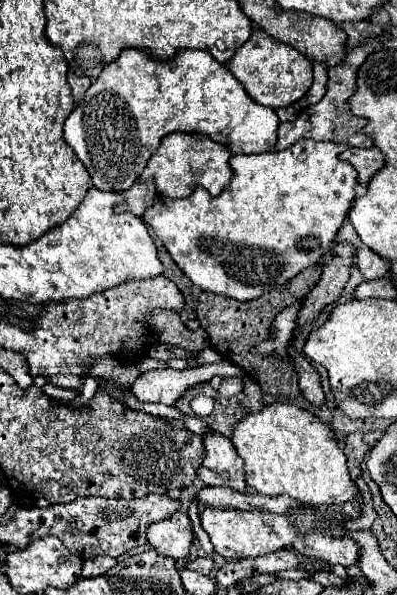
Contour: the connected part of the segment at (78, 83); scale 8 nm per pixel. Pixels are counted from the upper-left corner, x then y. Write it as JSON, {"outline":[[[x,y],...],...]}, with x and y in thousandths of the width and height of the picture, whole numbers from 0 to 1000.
{"outline":[[[174,119],[174,123],[169,123],[169,136],[174,136],[174,143],[179,143],[179,156],[184,156],[184,163],[189,163],[189,173],[199,173],[199,170],[209,166],[214,153],[219,153],[224,143],[229,143],[229,133],[224,133],[224,129],[194,129],[184,119]]]}

